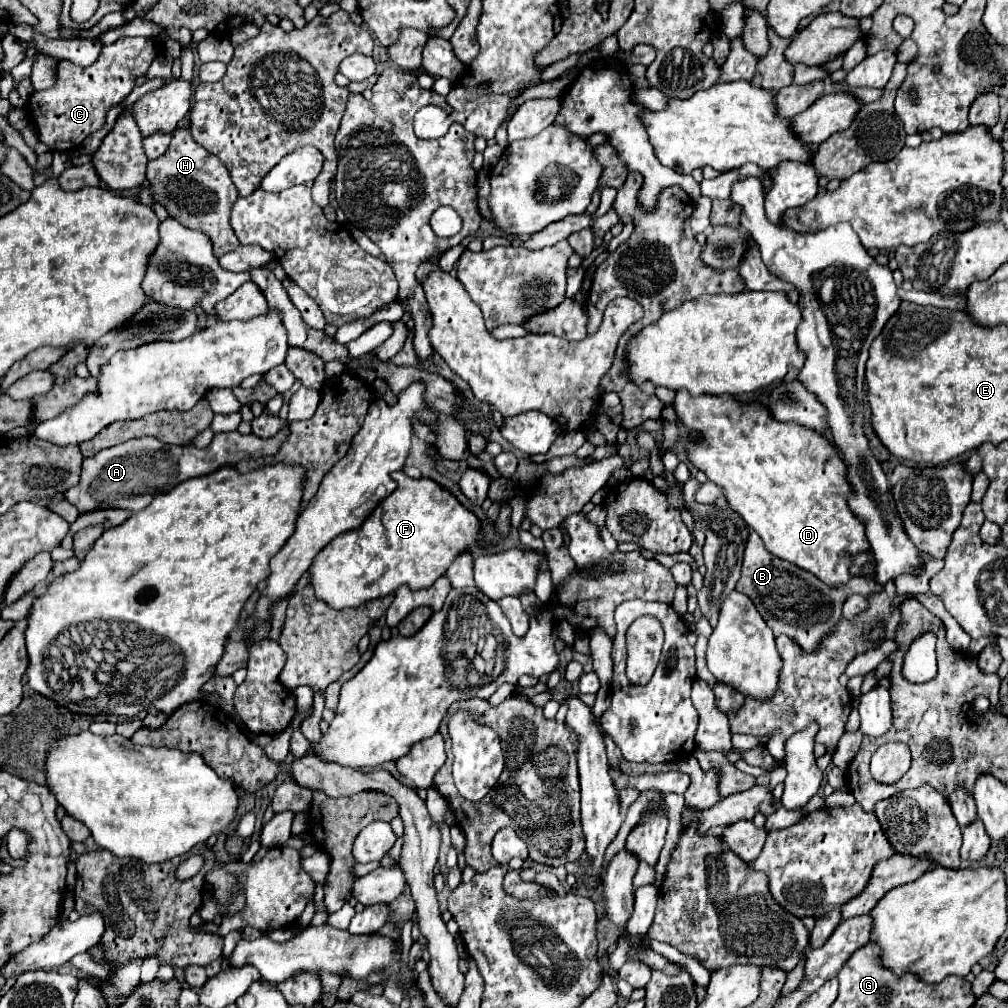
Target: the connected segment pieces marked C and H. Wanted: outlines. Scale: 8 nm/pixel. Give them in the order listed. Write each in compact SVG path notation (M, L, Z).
M120 38L106 46L92 66L82 68L70 60L62 60L58 64L56 84L48 90L34 92L28 100L28 112L38 126L42 142L54 152L68 152L72 146L80 146L86 136L106 124L108 110L132 92L136 78L146 74L158 50L158 42L152 38Z
M188 128L174 130L170 148L160 158L148 162L146 174L154 200L160 202L182 226L204 232L214 242L216 256L224 256L240 246L238 236L230 226L230 212L238 200L238 190L234 188L222 160L206 152L206 148L200 148Z

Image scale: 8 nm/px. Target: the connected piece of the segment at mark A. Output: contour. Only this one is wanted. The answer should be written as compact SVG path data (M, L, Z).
M286 428L278 432L278 436L262 440L254 434L242 436L240 432L226 432L216 434L206 448L194 448L194 446L172 446L164 444L154 436L142 436L136 440L122 442L118 446L100 450L98 456L86 458L82 462L82 474L80 482L64 492L64 498L78 508L80 514L102 510L102 508L124 508L130 512L144 510L154 496L170 492L180 482L214 472L222 464L238 464L240 460L248 458L260 458L266 454L274 454L282 440L286 438Z

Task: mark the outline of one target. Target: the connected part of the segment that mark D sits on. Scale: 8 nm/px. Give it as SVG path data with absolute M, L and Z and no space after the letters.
M678 390L678 392L676 392L676 400L674 400L674 410L676 410L678 418L688 426L690 432L698 432L698 434L702 436L702 442L698 442L698 444L686 444L686 450L688 450L688 454L690 454L692 464L694 464L698 470L706 472L706 476L708 476L714 484L718 484L720 488L724 488L724 494L726 494L728 504L744 518L744 522L746 522L750 528L754 528L754 530L758 532L758 536L762 538L764 546L766 546L774 556L778 556L778 558L782 558L782 560L788 560L788 562L796 564L798 568L806 570L806 572L812 572L818 580L822 580L822 582L828 584L828 586L840 586L840 584L846 584L850 578L854 578L854 574L850 572L850 568L852 568L852 558L854 558L856 554L862 554L862 552L870 554L870 544L868 544L868 540L866 540L866 536L864 536L864 526L866 526L866 524L864 524L864 522L850 510L850 506L848 506L848 498L852 496L854 490L852 490L852 484L850 484L848 478L846 478L846 464L838 458L838 454L836 454L832 442L830 442L826 436L818 436L816 432L810 432L808 428L802 428L802 426L798 426L798 424L790 424L790 422L782 424L782 422L776 422L776 420L770 418L770 414L766 412L766 408L764 408L762 404L758 404L758 402L738 402L738 400L732 398L732 396L700 394L700 396L694 398L694 396L690 396L686 390Z

